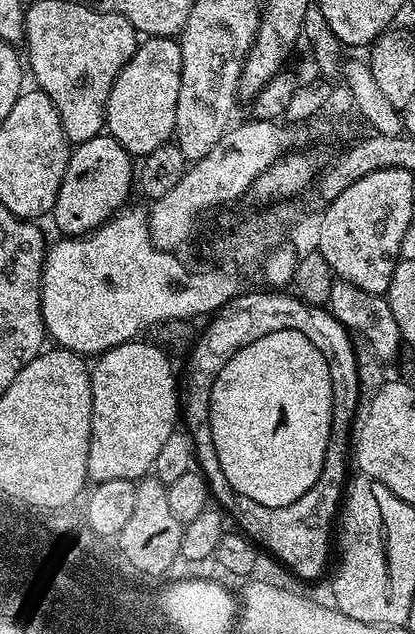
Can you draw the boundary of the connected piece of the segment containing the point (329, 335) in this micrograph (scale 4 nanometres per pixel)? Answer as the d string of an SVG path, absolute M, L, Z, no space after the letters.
M327 310L323 315L319 315L319 319L323 319L323 323L311 323L309 341L313 341L313 345L317 345L317 349L321 349L321 353L329 365L329 377L333 381L333 421L331 422L331 436L329 437L329 445L325 449L325 461L321 465L319 480L313 485L313 489L309 489L309 493L297 497L297 501L280 507L266 507L241 493L237 493L237 489L233 489L233 485L229 485L229 481L225 481L225 473L221 473L221 461L217 461L217 453L213 445L213 429L211 428L211 407L181 407L181 423L191 437L194 462L197 464L198 470L202 471L204 477L207 478L207 486L214 502L216 499L220 503L216 504L230 518L231 515L235 518L236 524L234 523L234 526L246 535L252 543L258 545L262 550L264 547L269 554L276 555L285 566L291 567L293 574L300 575L303 579L317 578L326 569L327 558L330 555L332 558L333 528L336 526L345 488L349 482L349 474L347 475L349 448L352 446L353 428L356 425L359 413L359 382L357 381L357 361L355 360L355 344L352 336L343 324L338 323L331 316L330 310Z

